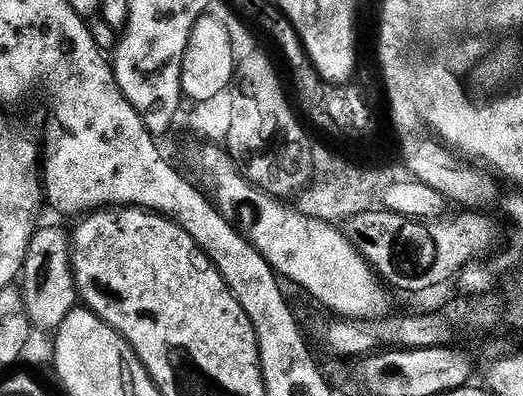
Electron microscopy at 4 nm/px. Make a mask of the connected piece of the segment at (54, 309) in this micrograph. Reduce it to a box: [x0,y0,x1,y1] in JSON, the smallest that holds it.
[21,226,77,334]

